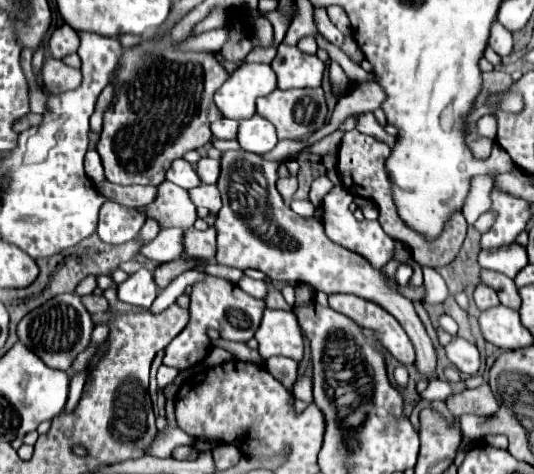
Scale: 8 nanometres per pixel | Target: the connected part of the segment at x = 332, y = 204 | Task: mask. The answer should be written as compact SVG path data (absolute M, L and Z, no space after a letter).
M336 185L336 187L324 197L322 207L324 207L324 229L326 229L326 235L328 235L334 243L338 243L338 245L342 245L342 247L346 247L346 249L350 249L350 251L354 251L354 253L360 253L360 255L366 257L374 267L382 269L382 267L394 257L394 245L396 245L396 241L390 239L390 237L382 231L382 227L380 227L378 221L356 221L356 217L354 217L352 211L350 211L350 201L354 201L354 197L352 197L342 185Z

